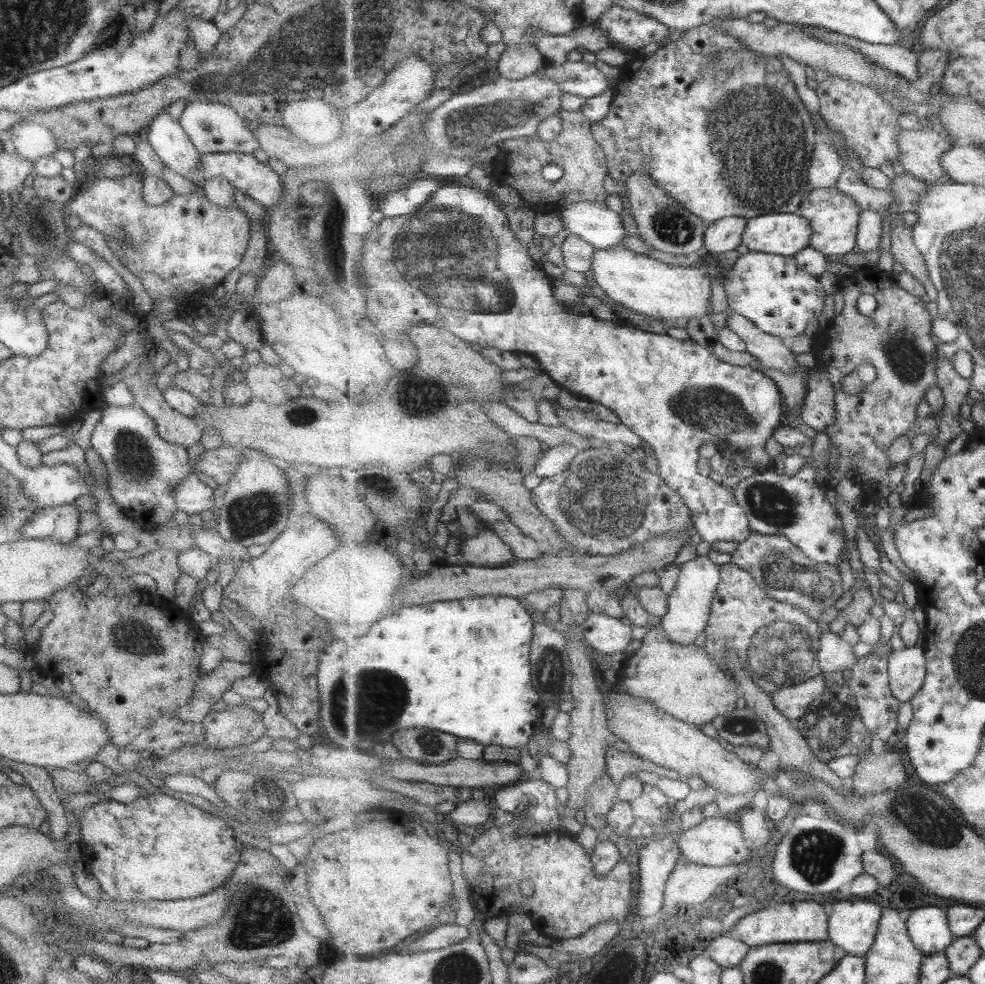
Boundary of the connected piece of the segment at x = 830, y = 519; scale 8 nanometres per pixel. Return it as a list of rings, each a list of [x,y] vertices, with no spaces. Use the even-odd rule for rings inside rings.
[[[766,471],[744,479],[736,496],[756,533],[789,536],[812,560],[834,566],[842,564],[848,546],[844,520],[830,502],[826,486],[821,486],[820,482]]]

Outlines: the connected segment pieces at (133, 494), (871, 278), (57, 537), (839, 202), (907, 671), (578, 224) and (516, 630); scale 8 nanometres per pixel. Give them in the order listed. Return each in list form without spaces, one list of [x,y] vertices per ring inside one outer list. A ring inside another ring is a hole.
[[[137,404],[126,406],[108,405],[97,422],[92,436],[92,448],[98,451],[106,468],[107,486],[110,495],[130,518],[142,524],[146,530],[154,531],[160,524],[172,524],[172,515],[178,511],[174,500],[174,487],[193,472],[189,464],[188,449],[182,445],[164,441],[156,430],[154,419],[146,414]]]
[[[862,267],[853,269],[852,273],[843,278],[839,284],[839,290],[844,295],[846,305],[844,310],[835,318],[829,328],[830,345],[826,352],[826,368],[828,375],[834,381],[836,387],[836,405],[838,405],[838,422],[828,426],[826,430],[832,437],[832,444],[838,448],[841,458],[839,468],[834,477],[830,480],[830,486],[836,486],[848,477],[848,470],[854,468],[854,476],[864,488],[864,495],[874,496],[877,500],[876,492],[881,482],[895,467],[890,461],[890,447],[894,445],[896,439],[906,435],[910,429],[918,423],[918,406],[922,400],[926,399],[926,394],[932,386],[938,384],[938,358],[942,353],[939,350],[937,339],[933,334],[935,317],[930,314],[927,303],[921,296],[908,291],[902,285],[896,283],[893,272],[882,271],[876,267]],[[862,294],[872,294],[877,298],[878,306],[876,312],[870,316],[864,316],[858,308],[858,300]],[[864,363],[874,364],[878,368],[878,380],[868,384],[864,391],[858,394],[850,394],[844,389],[844,378]]]
[[[74,503],[64,504],[61,507],[44,507],[37,509],[30,520],[22,526],[20,532],[24,539],[45,539],[50,537],[54,541],[70,543],[78,535],[78,526],[80,526],[80,511]]]
[[[837,187],[815,189],[809,194],[801,210],[801,216],[810,220],[815,232],[811,247],[828,257],[842,256],[858,250],[861,214],[864,210],[853,197],[847,196]]]
[[[926,647],[894,649],[889,670],[895,696],[902,702],[911,702],[927,682],[929,661]]]
[[[581,201],[564,207],[562,215],[566,228],[576,233],[598,250],[609,250],[625,245],[628,236],[624,218],[608,204]]]
[[[486,593],[482,597],[466,595],[465,598],[466,600],[458,600],[458,602],[436,602],[436,604],[406,608],[406,610],[402,610],[402,612],[398,612],[398,614],[382,620],[382,622],[377,622],[376,626],[372,628],[372,632],[369,632],[368,636],[364,636],[364,638],[333,640],[332,643],[322,648],[319,653],[318,672],[320,703],[322,703],[322,708],[320,708],[321,739],[328,740],[330,746],[334,742],[339,748],[344,746],[343,749],[346,751],[356,751],[369,756],[378,756],[381,745],[385,742],[393,742],[395,735],[400,730],[409,730],[410,728],[436,728],[436,730],[442,730],[442,732],[458,738],[478,740],[488,747],[500,745],[506,748],[520,749],[530,744],[532,736],[541,729],[538,718],[546,708],[542,702],[542,696],[536,691],[533,682],[531,655],[536,622],[532,619],[531,612],[527,609],[526,604],[519,598],[510,595],[488,596]]]

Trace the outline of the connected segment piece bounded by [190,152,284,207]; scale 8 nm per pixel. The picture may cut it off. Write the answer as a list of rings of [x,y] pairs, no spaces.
[[[218,152],[201,154],[200,170],[200,177],[190,179],[196,186],[202,186],[206,180],[212,180],[216,176],[220,176],[224,180],[228,180],[235,190],[248,194],[264,207],[279,204],[283,200],[284,190],[281,176],[278,176],[270,165],[259,162],[252,153]]]

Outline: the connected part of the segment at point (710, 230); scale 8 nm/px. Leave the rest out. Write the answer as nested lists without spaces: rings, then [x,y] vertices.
[[[730,216],[708,224],[705,236],[706,248],[718,255],[737,251],[738,246],[744,244],[748,224],[748,219],[738,216]]]

